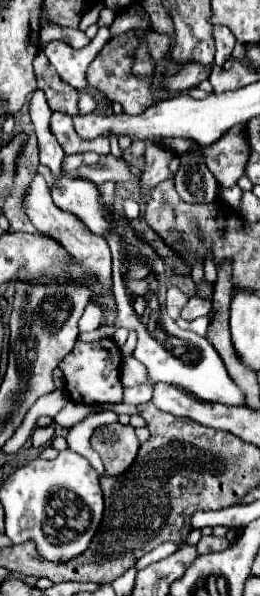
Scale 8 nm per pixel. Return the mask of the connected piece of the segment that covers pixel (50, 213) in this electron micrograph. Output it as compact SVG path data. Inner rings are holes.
M37 175L29 187L29 193L27 193L27 199L25 199L25 213L29 215L29 219L33 221L35 229L43 235L51 235L53 239L57 239L59 243L63 243L63 247L75 257L75 261L81 265L81 269L85 273L91 273L95 275L95 281L105 287L107 291L111 291L113 287L113 279L111 279L111 253L109 253L109 247L107 247L107 241L99 235L93 235L75 215L67 213L67 211L61 211L53 199L51 199L51 193L49 193L49 185L45 183L45 179L41 175Z

